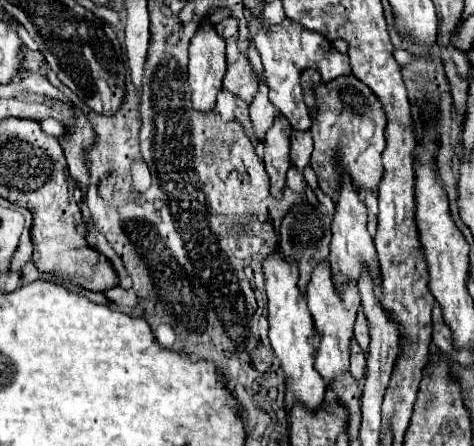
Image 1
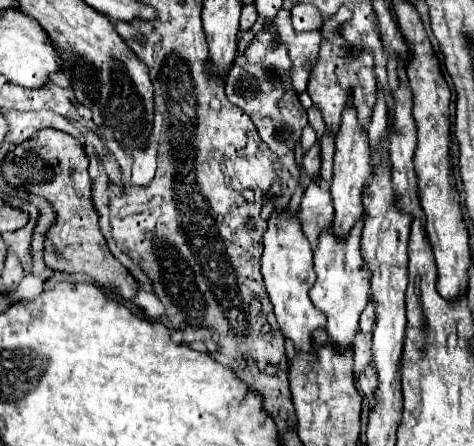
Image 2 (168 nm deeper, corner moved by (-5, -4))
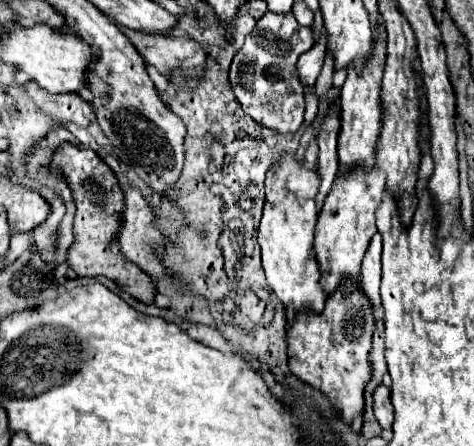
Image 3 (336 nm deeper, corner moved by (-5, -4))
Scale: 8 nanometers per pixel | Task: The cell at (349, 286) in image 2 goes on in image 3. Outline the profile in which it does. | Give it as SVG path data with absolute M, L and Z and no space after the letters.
M355 168L347 174L339 174L323 204L323 210L315 228L315 256L321 266L321 288L329 296L343 280L357 282L361 276L361 262L369 248L375 228L375 212L385 194L385 176L381 170L371 168L369 172Z

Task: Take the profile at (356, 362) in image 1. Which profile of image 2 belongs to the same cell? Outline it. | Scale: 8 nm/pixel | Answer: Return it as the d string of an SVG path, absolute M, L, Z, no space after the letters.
M367 366L367 370L365 370L365 372L361 374L361 378L359 378L361 390L363 390L363 394L365 394L367 398L373 398L373 396L375 396L377 382L379 382L379 378L377 378L375 368L373 368L373 366Z

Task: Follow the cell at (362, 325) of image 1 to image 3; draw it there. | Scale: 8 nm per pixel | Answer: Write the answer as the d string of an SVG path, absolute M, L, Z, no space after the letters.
M375 234L365 258L363 258L363 270L361 270L361 292L363 296L371 302L371 306L381 306L381 298L379 298L379 280L381 280L381 236Z

